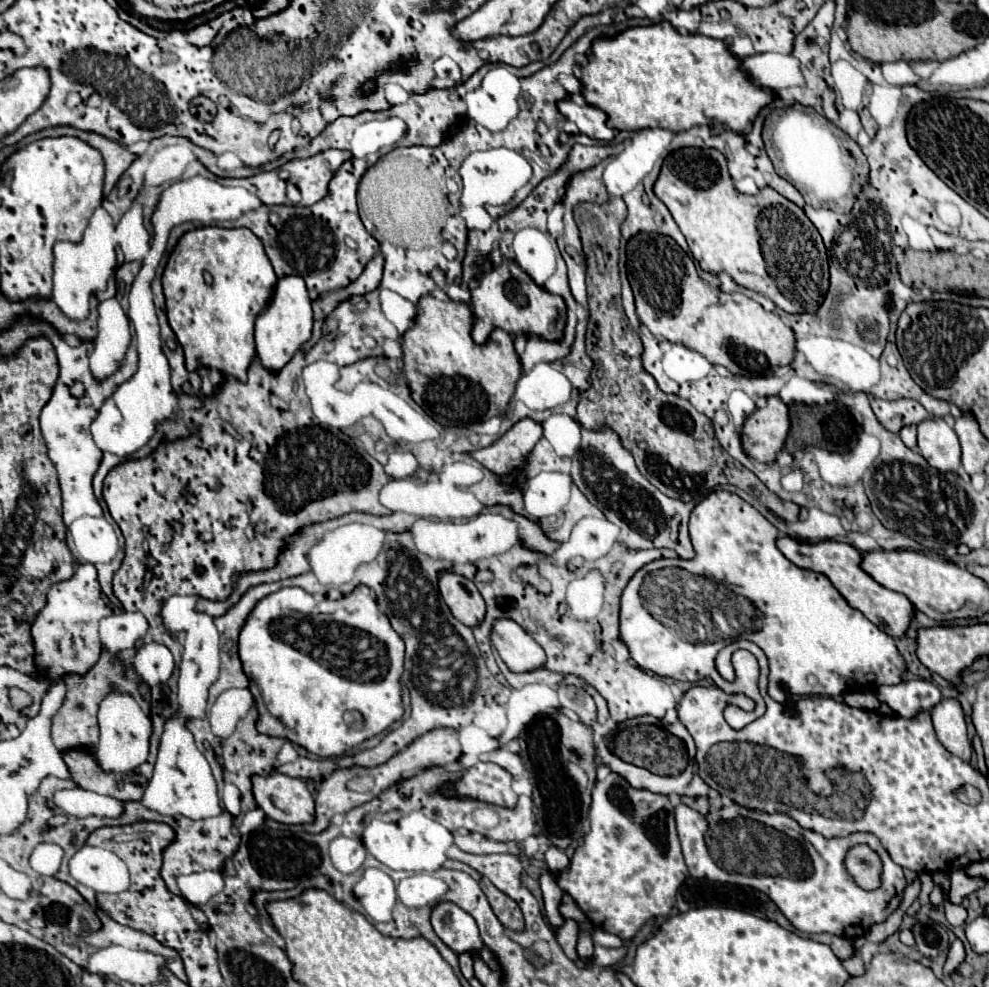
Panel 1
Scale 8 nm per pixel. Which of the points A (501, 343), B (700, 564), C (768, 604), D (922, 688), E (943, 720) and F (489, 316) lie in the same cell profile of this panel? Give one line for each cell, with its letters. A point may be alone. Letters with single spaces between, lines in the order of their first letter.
A
B C
D
E
F

